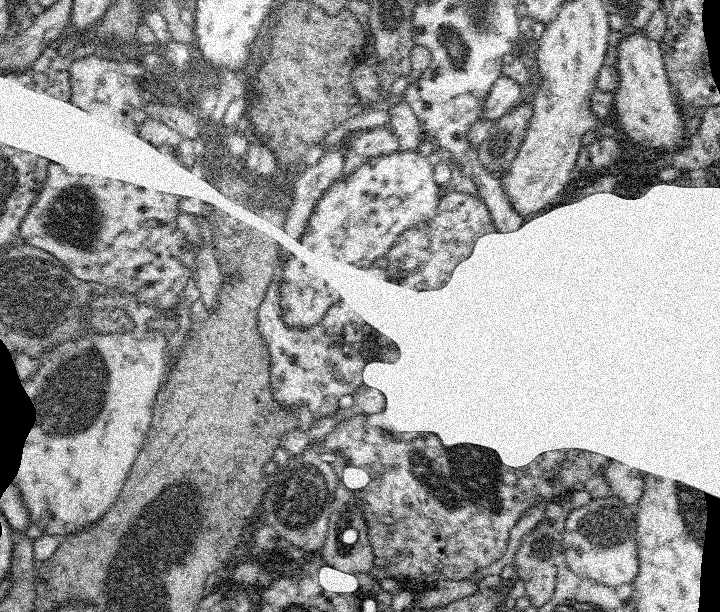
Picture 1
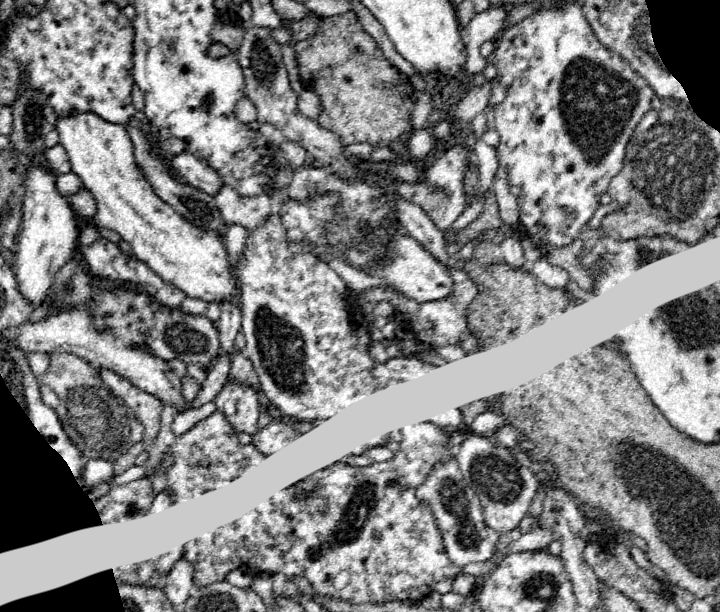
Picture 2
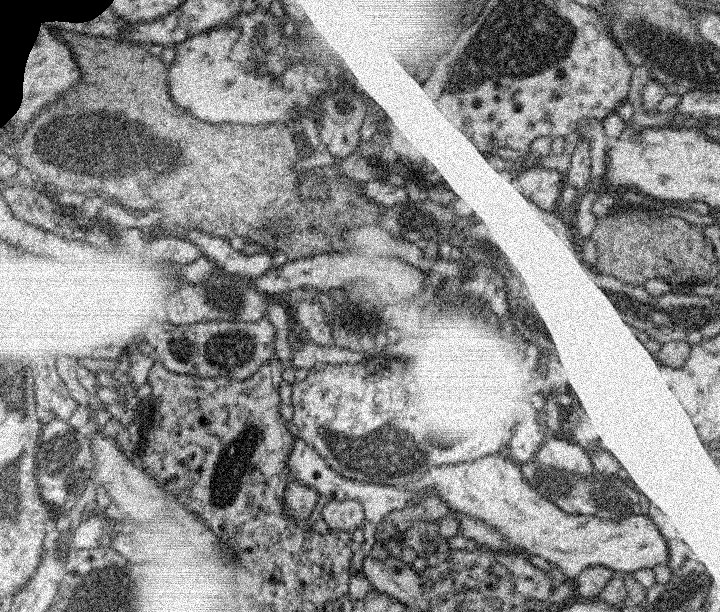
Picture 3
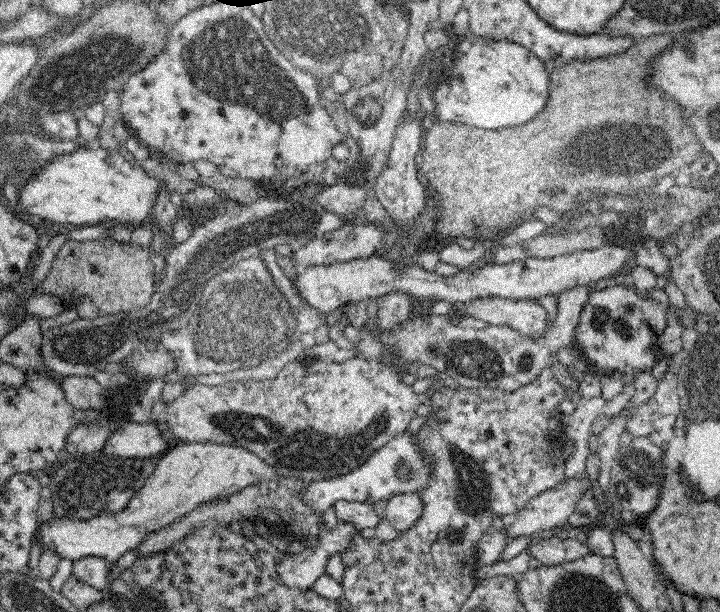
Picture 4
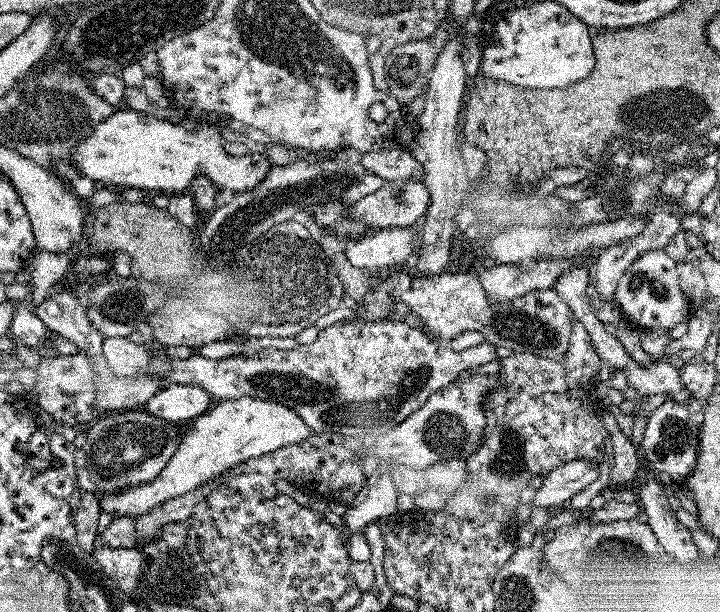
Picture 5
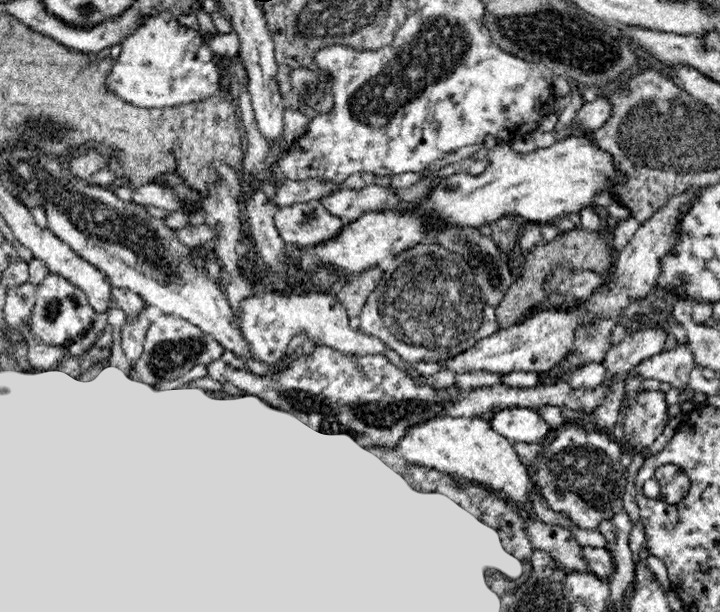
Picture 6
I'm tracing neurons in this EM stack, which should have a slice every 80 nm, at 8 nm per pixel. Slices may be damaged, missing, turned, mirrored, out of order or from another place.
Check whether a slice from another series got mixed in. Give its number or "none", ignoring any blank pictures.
none

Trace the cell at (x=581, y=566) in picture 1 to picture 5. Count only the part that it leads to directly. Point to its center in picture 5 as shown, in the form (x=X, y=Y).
(x=528, y=592)

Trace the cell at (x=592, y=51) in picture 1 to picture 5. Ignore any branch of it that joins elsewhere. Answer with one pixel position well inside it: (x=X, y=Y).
(x=232, y=432)

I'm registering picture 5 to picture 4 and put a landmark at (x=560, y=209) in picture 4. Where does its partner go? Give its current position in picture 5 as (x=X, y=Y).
(x=596, y=170)

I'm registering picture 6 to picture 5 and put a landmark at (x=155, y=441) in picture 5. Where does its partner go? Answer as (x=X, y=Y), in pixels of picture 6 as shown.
(x=554, y=464)

